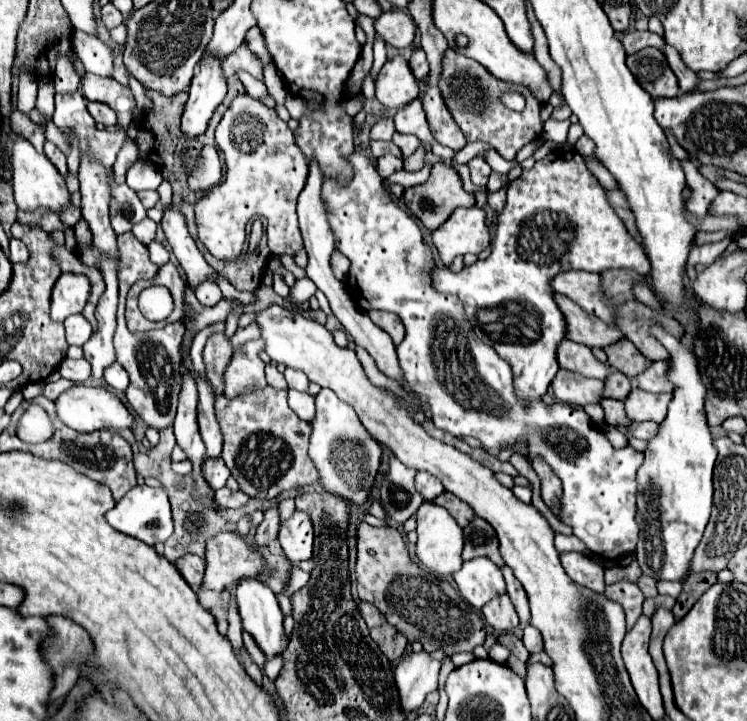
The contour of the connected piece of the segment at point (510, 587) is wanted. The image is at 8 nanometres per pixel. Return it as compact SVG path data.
M503 566L501 572L503 572L505 584L507 584L507 594L509 594L513 606L515 606L519 618L521 618L521 624L527 626L527 624L529 624L529 616L531 616L531 614L529 614L529 600L527 600L527 594L525 594L521 582L515 578L515 574L513 574L513 570L511 570L509 566Z

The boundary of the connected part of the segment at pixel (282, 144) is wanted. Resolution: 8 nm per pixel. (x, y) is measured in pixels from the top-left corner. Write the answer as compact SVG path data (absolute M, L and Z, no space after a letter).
M241 94L231 102L227 112L223 114L223 120L219 122L219 126L215 130L215 140L217 140L217 146L223 150L227 172L225 172L225 182L215 186L215 190L209 190L207 196L203 196L195 204L195 216L197 216L197 228L199 228L201 242L207 246L207 250L215 258L233 260L243 250L247 220L255 214L263 214L269 222L267 240L269 240L271 252L279 254L279 256L281 254L293 256L297 250L303 248L303 238L301 238L297 214L295 214L295 202L297 202L299 192L305 186L309 162L307 162L305 154L299 150L299 146L295 144L295 136L289 130L289 126L277 116L277 112L273 108L267 108L263 102L259 102L247 94Z

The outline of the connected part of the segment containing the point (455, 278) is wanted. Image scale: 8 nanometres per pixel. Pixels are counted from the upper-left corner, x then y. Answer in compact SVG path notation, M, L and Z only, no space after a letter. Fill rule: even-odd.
M557 148L509 184L507 204L499 214L491 256L483 262L465 266L461 272L435 266L431 270L431 284L437 292L453 294L463 302L473 332L485 344L493 342L495 352L509 362L515 376L515 396L523 406L529 406L533 400L541 400L547 394L559 370L555 346L565 338L563 314L555 306L553 294L549 294L551 278L567 270L603 272L607 268L629 268L647 276L651 266L643 248L609 206L595 176L583 166L581 154L577 150ZM541 212L565 214L573 224L573 238L567 242L563 254L553 252L553 244L547 242L545 234L535 224L535 216Z

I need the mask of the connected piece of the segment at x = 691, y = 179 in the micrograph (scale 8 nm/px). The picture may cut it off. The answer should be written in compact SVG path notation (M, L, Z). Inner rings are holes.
M681 162L685 176L687 176L687 186L691 190L691 196L687 200L687 210L695 214L697 218L703 218L707 214L707 206L713 200L715 192L719 192L699 170L693 162Z

